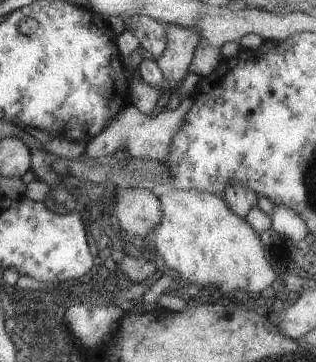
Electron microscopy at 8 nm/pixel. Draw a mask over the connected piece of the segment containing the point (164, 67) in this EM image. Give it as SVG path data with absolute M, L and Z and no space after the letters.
M166 24L166 47L155 62L162 72L164 86L172 92L181 85L184 75L188 72L188 63L192 59L196 45L196 29Z

